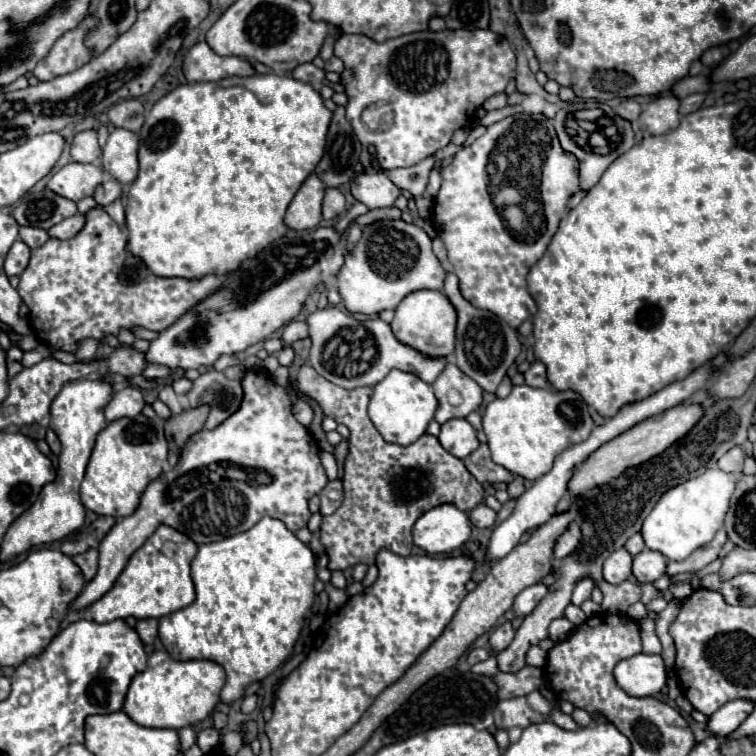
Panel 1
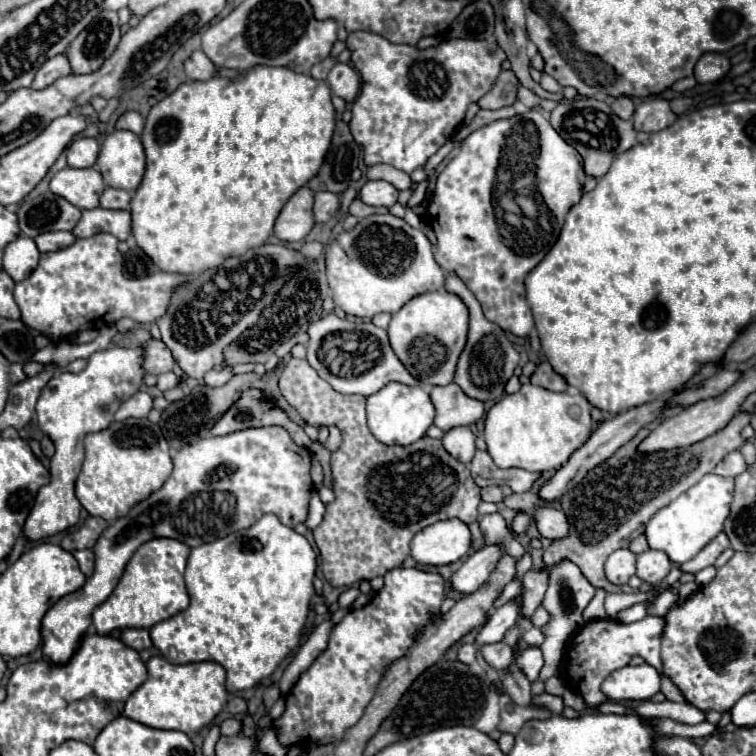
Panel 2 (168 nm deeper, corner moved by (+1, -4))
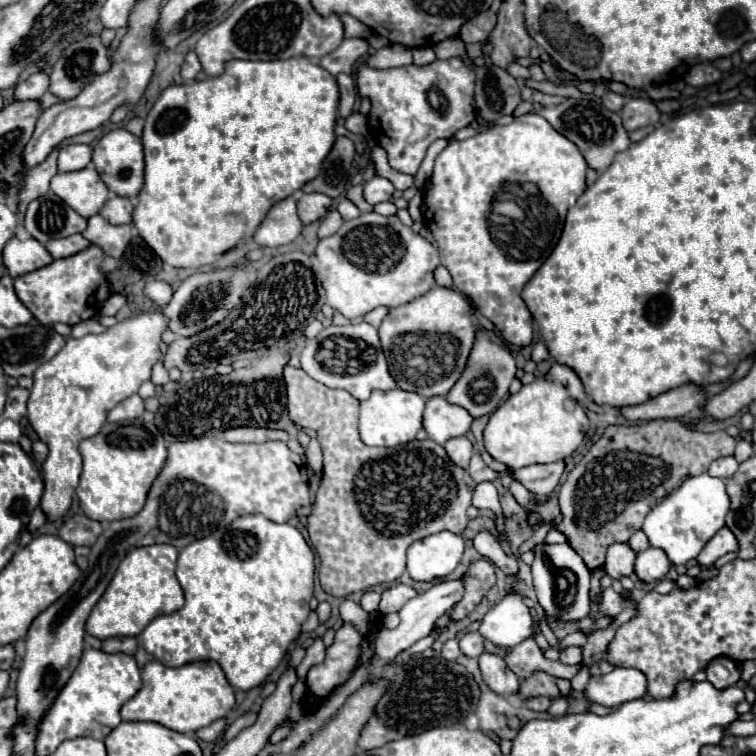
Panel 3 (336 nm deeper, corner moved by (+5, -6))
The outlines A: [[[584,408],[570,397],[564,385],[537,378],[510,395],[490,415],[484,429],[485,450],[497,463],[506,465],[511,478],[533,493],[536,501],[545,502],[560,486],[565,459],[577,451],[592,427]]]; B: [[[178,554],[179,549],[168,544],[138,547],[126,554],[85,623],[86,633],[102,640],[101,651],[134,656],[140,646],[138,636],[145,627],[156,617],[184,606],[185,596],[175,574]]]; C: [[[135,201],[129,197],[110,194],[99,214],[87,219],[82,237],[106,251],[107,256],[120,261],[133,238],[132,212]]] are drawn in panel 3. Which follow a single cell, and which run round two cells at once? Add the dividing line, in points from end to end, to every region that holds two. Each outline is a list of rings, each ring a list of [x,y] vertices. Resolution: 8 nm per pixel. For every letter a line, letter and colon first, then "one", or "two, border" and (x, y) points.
A: two, border (563, 462), (558, 460), (534, 463), (519, 468), (512, 468), (509, 471)
B: two, border (137, 638), (131, 635), (122, 635), (109, 636), (102, 640)
C: two, border (99, 214), (112, 224), (132, 224)

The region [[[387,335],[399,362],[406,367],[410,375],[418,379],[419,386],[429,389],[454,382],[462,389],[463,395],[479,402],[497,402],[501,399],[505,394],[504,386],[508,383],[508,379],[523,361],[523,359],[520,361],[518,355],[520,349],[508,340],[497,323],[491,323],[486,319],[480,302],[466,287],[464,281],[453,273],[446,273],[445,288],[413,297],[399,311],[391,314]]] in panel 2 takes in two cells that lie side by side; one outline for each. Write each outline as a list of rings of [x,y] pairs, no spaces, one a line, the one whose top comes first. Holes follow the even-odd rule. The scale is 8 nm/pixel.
[[[446,273],[445,289],[449,293],[458,295],[469,312],[468,338],[464,351],[460,355],[453,382],[462,389],[463,395],[471,399],[477,399],[479,402],[497,402],[504,396],[504,386],[512,377],[514,369],[523,361],[523,359],[520,361],[520,355],[518,355],[520,349],[508,340],[497,323],[491,323],[489,319],[486,319],[480,302],[476,300],[460,277],[453,273]]]
[[[445,288],[410,299],[399,311],[391,314],[387,327],[390,346],[399,362],[418,379],[419,386],[428,389],[453,382],[468,332],[469,312],[466,304]]]

